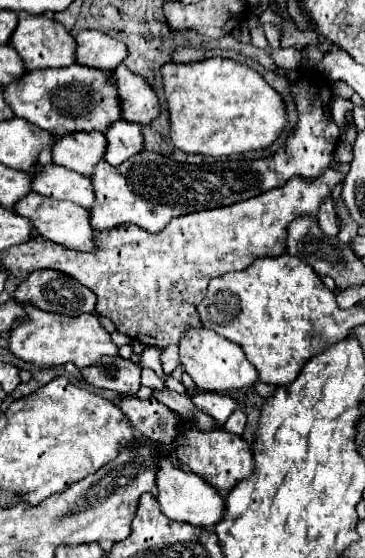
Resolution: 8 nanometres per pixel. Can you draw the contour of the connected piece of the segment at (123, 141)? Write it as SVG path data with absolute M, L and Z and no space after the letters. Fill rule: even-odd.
M124 119L114 121L104 131L104 137L106 137L104 161L112 167L118 167L128 157L142 151L144 139L142 139L142 133L140 133L140 125L136 125L136 123L128 123Z

